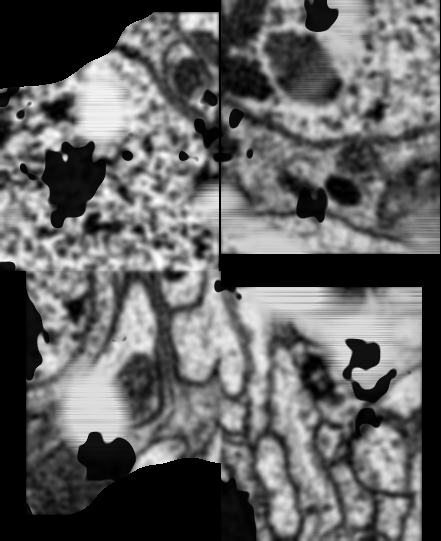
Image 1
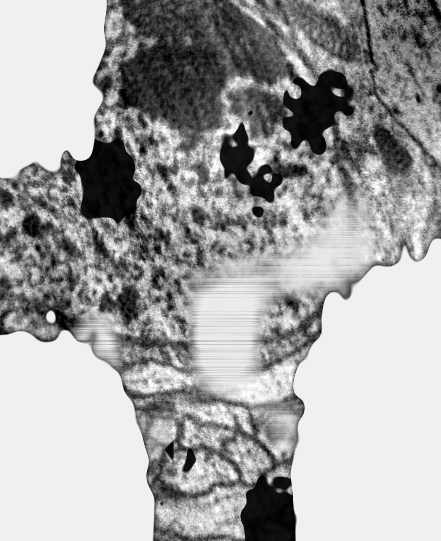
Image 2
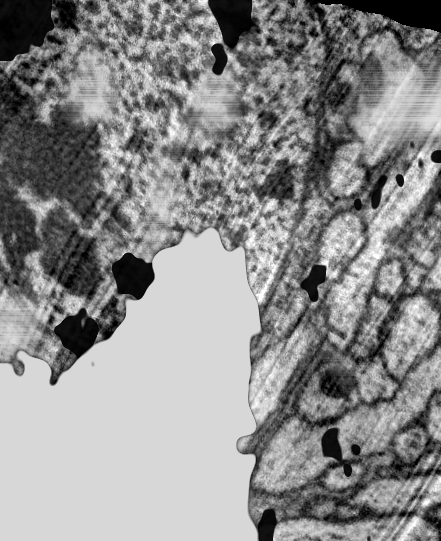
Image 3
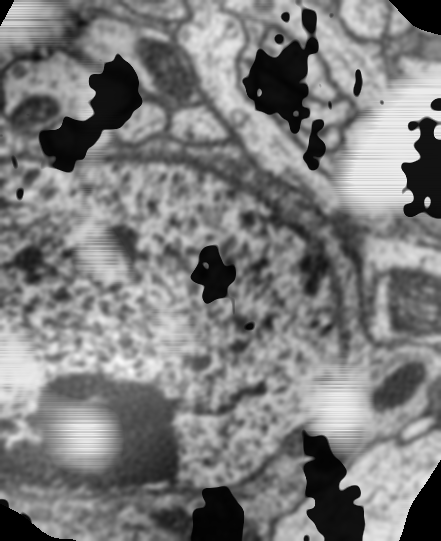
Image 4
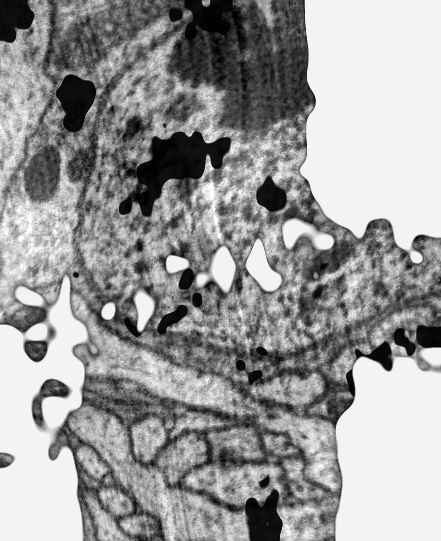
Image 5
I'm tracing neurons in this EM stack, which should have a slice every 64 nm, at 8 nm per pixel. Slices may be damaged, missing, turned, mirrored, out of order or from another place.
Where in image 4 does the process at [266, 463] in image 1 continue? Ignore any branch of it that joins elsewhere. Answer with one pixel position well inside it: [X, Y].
[198, 121]

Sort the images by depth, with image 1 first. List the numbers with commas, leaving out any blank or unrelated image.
1, 3, 2, 5, 4

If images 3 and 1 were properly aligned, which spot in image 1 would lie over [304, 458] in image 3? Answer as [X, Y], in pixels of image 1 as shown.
[210, 319]

